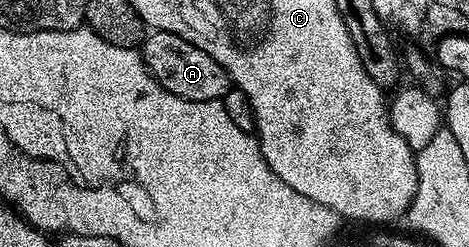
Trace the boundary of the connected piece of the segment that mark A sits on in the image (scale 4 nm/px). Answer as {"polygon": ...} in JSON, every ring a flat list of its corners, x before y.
{"polygon":[[152,30,141,44,141,54,145,65,151,70,151,76,177,97,208,103,214,99,222,100,232,90,231,79,213,56,185,41,185,37,177,37,177,33]]}

